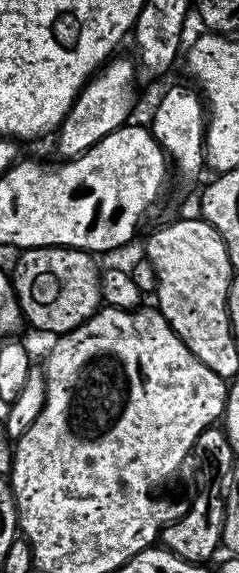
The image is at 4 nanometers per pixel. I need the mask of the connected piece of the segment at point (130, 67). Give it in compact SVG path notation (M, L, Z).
M117 56L107 62L101 71L93 76L80 90L73 101L64 120L57 128L56 153L57 158L71 159L80 153L86 152L94 143L100 141L106 135L120 128L129 120L129 113L134 101L132 93L134 89L134 73L136 77L136 65L126 57Z

